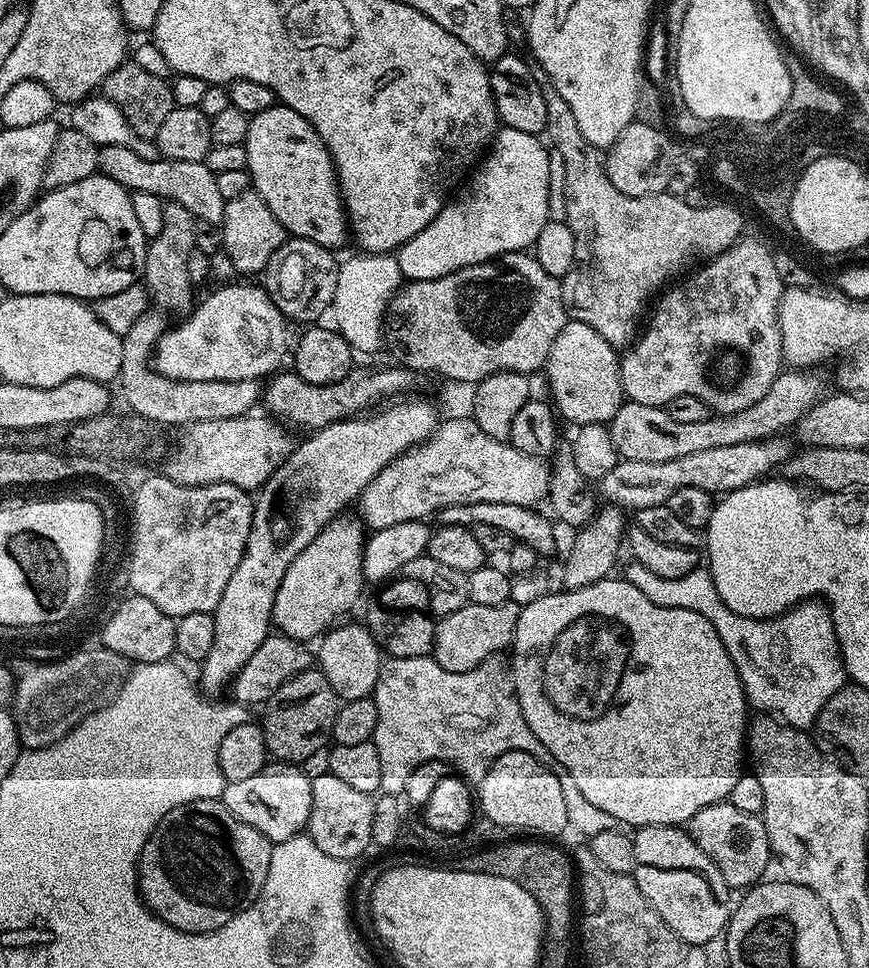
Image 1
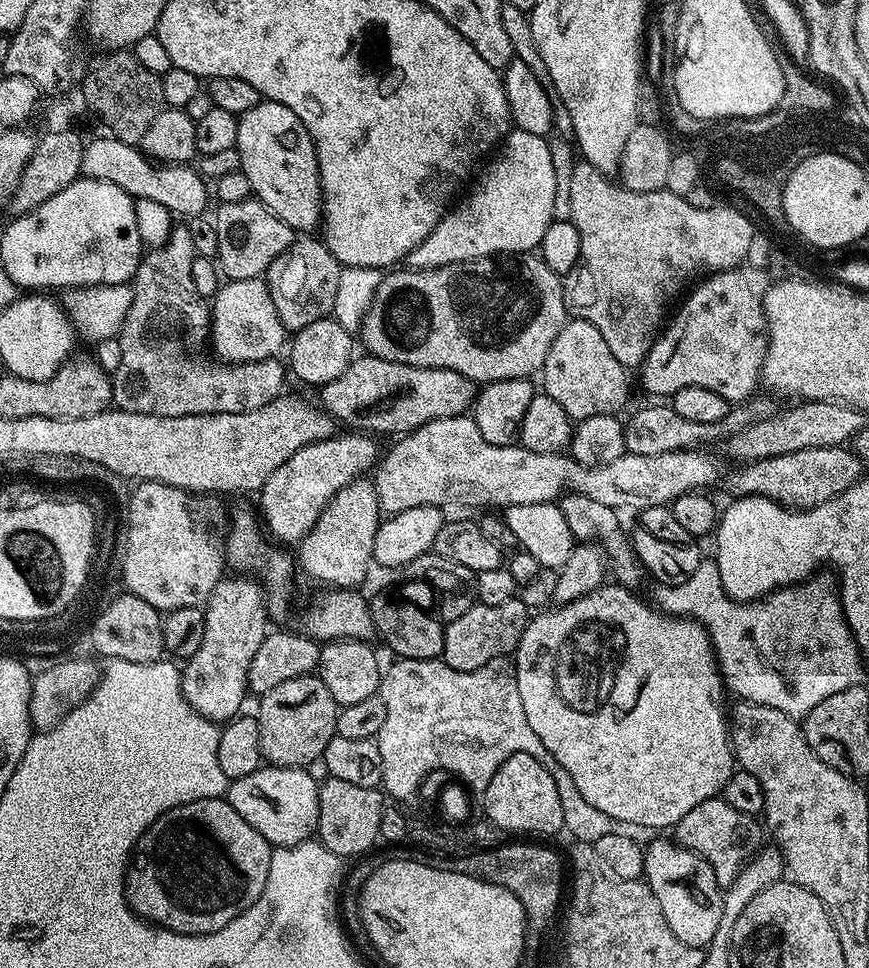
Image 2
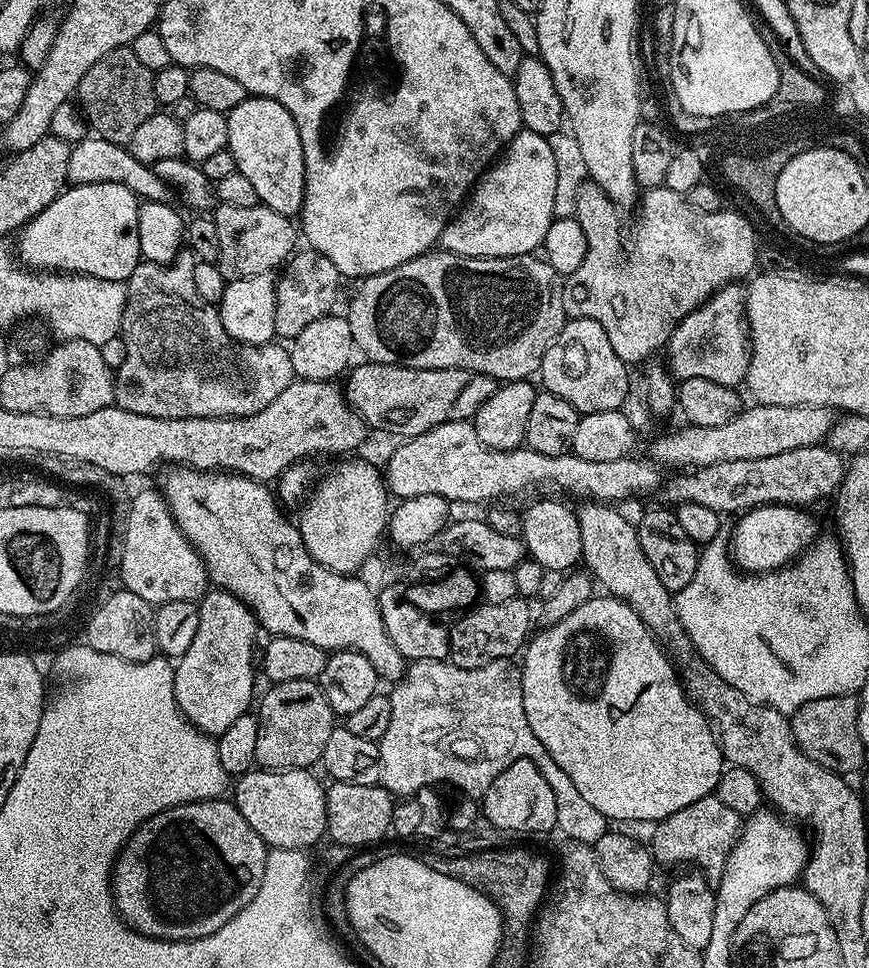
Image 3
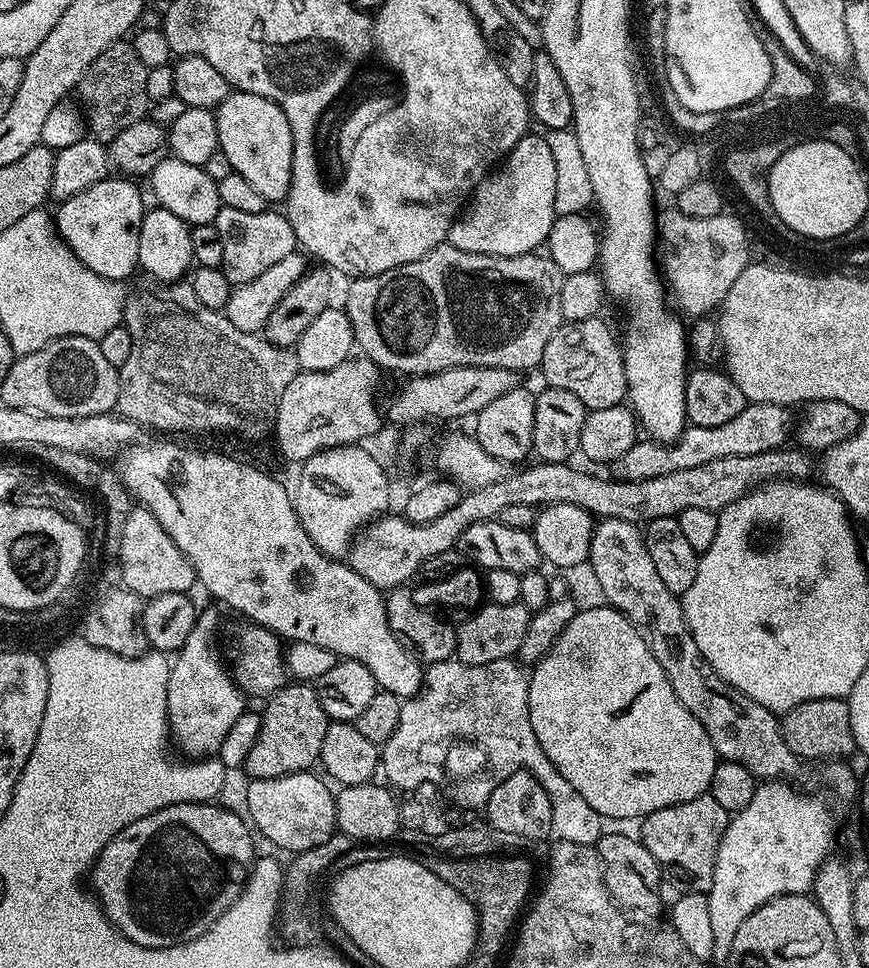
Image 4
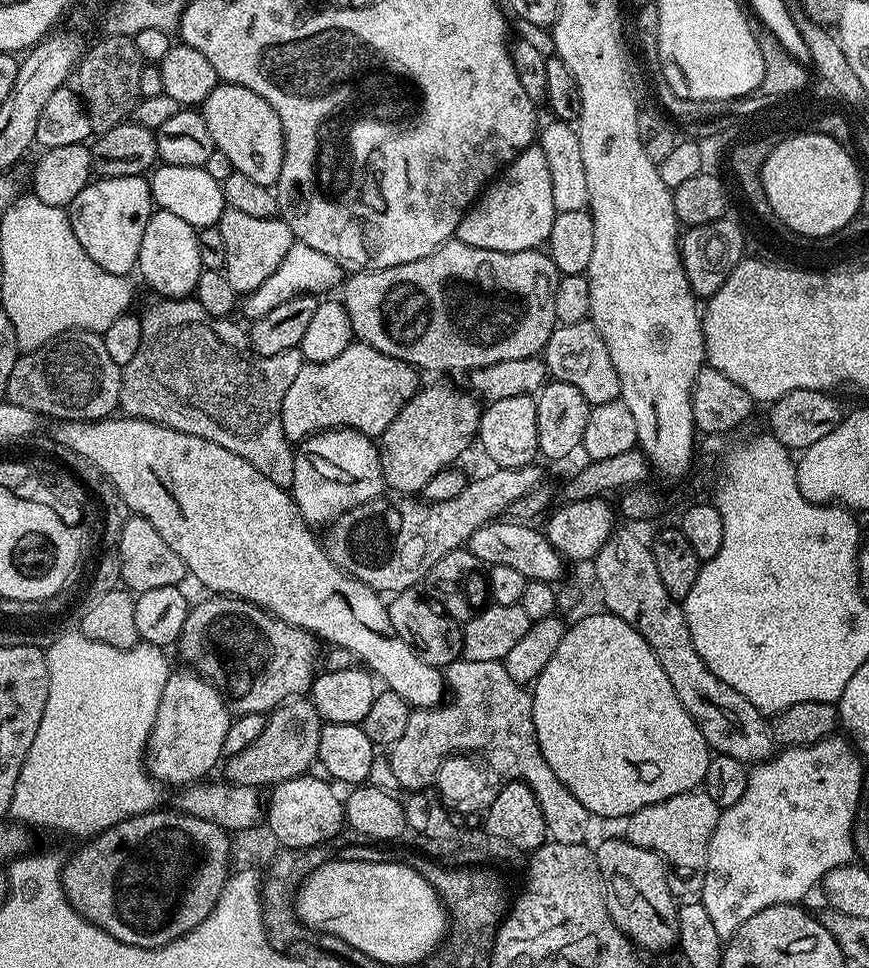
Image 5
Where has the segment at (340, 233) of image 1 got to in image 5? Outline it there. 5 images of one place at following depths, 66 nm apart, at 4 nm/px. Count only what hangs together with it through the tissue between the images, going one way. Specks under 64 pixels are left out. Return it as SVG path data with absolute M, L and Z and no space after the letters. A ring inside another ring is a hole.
M220 82L204 99L202 115L215 151L230 158L233 172L246 174L246 178L258 182L258 186L275 186L282 170L284 135L278 114L274 114L274 108L266 98L254 94L254 90L246 86Z

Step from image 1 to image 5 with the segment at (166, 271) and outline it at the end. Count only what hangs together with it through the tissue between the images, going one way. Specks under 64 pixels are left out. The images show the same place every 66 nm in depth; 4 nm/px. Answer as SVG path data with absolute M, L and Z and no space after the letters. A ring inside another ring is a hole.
M152 298L152 301L144 309L139 309L138 315L141 322L141 345L138 346L134 358L130 359L129 364L122 368L119 411L125 416L149 420L155 424L178 430L182 434L194 434L198 438L218 442L218 446L226 446L226 450L234 450L234 454L246 458L246 462L250 462L250 466L254 466L254 470L262 470L262 474L266 474L266 478L270 478L270 482L274 482L274 486L291 489L294 482L294 444L293 441L286 438L286 434L282 430L282 398L286 398L286 390L290 390L291 384L294 383L294 374L298 374L298 370L302 370L302 366L306 363L300 349L282 350L282 354L273 356L257 356L252 351L249 333L245 329L243 332L235 324L235 319L206 314L206 310L202 310L202 306L194 298Z

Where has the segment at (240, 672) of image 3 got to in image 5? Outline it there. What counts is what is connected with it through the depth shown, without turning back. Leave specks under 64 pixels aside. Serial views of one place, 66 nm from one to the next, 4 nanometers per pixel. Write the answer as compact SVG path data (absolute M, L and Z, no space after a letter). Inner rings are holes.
M195 670L184 671L188 672L169 671L166 686L162 686L162 702L158 706L158 714L154 718L152 732L148 735L148 745L144 747L144 767L147 768L149 776L161 785L192 786L207 777L204 775L219 760L221 763L224 756L226 730L230 730L234 719L230 705L224 699L224 693L212 681L204 679Z

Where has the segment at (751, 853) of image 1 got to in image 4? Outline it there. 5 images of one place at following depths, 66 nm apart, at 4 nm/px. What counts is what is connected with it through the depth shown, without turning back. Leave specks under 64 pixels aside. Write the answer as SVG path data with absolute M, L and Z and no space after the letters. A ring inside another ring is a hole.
M705 794L690 802L654 810L654 814L643 817L638 839L644 843L646 850L650 850L650 854L654 854L661 866L668 867L669 864L672 868L689 872L692 877L689 878L687 887L691 891L707 894L714 878L718 842L722 842L722 834L729 819L729 812L722 810L722 806L718 806L718 802L714 802L710 794Z

